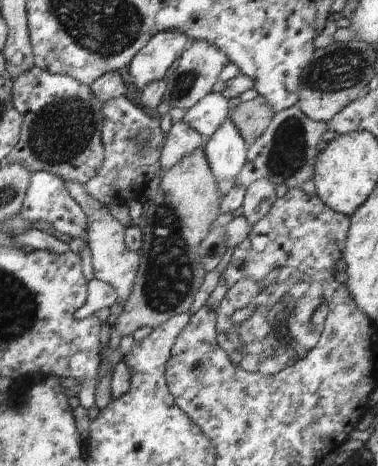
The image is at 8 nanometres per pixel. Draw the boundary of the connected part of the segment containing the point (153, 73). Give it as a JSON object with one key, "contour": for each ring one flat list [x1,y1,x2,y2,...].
{"contour":[[165,30,151,36,151,40,135,54,131,64,127,66,131,86,137,92,143,92,147,84,161,82,167,68,183,54,189,44,191,40,177,30]]}

